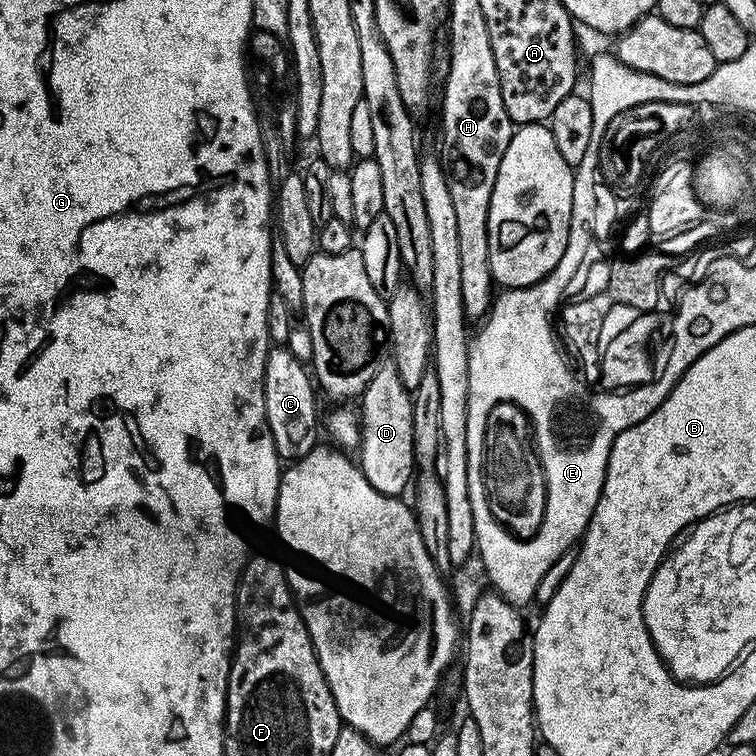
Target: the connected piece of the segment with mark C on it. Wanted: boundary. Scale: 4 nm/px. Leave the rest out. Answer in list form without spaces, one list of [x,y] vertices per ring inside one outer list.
[[[272,346],[269,347],[270,350],[266,352],[266,355],[262,360],[262,416],[266,421],[266,432],[268,428],[267,435],[274,442],[276,447],[276,452],[281,458],[281,461],[284,462],[295,462],[303,458],[306,454],[310,454],[312,448],[317,447],[318,440],[316,440],[316,392],[317,389],[314,387],[313,377],[310,375],[309,369],[306,367],[305,361],[304,364],[291,352],[288,346]]]

